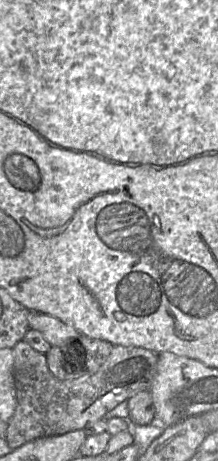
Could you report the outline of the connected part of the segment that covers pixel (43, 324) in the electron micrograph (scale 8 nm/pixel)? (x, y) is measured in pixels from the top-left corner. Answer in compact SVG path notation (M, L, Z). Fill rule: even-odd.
M29 310L27 319L29 328L41 332L51 346L67 346L80 336L75 328L47 314Z

